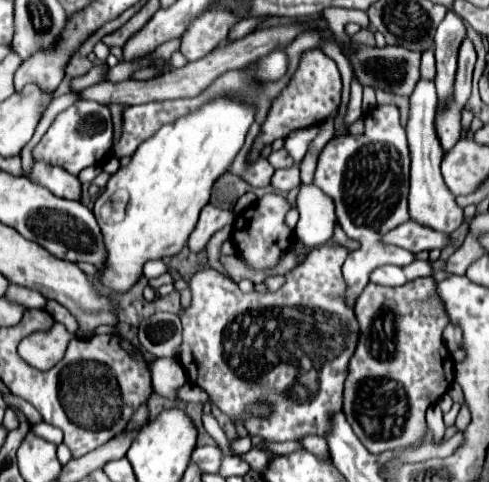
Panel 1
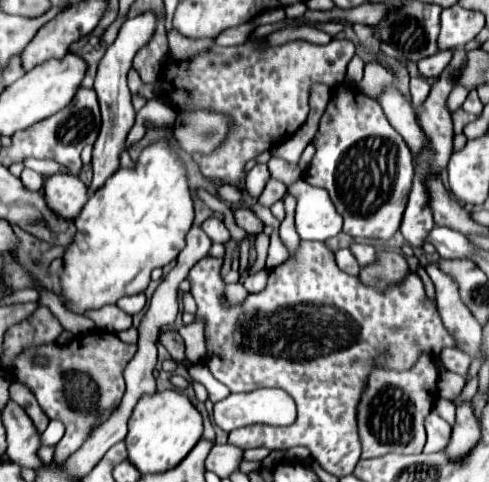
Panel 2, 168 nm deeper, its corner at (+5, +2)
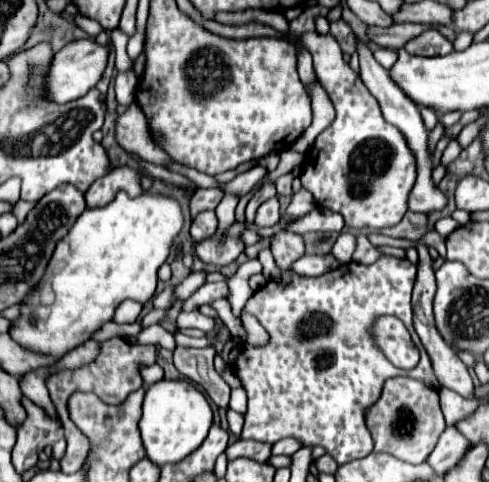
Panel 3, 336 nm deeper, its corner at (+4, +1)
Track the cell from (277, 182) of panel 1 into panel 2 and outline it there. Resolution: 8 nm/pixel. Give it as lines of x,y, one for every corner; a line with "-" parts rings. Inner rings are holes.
270,179
270,181
266,183
266,189
262,191
262,195
258,197
258,201
260,201
262,205
270,207
274,201
284,199
284,195
286,195
286,183
282,183
282,181
278,181
278,179

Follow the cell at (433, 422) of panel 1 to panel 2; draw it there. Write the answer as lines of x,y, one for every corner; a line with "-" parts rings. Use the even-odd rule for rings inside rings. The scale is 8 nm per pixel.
430,411
430,415
426,417
424,425
426,425
426,433
428,433
428,441
426,441
424,453
442,451
450,441
450,431
452,431
450,423
446,423
440,415

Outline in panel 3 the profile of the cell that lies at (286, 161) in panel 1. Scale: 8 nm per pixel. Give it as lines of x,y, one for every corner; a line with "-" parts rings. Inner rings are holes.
283,174
275,186
277,186
277,196
293,196
293,190
291,190
291,182
293,182
293,176
291,174

